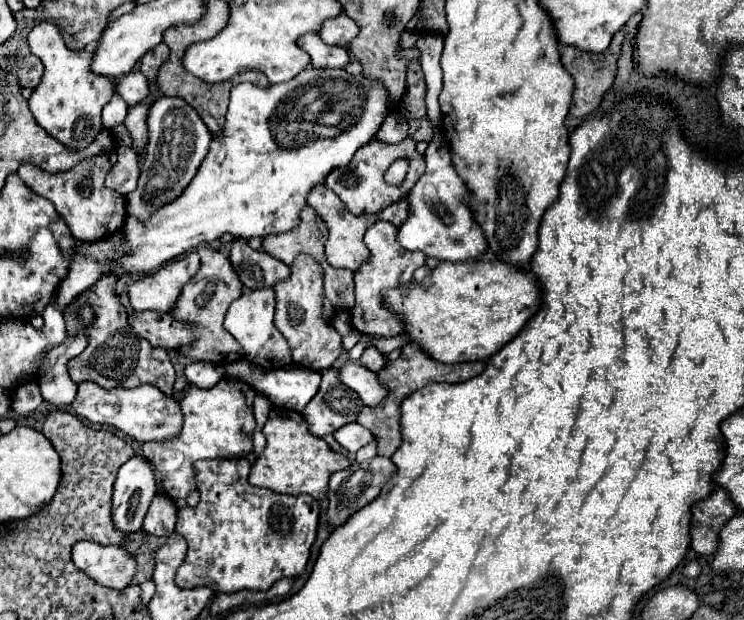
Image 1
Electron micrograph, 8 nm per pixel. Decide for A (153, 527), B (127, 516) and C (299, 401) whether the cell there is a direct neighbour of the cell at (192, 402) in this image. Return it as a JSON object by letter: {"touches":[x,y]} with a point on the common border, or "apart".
{"A":{"touches":[169,496]},"B":{"touches":[148,459]},"C":{"touches":[241,381]}}

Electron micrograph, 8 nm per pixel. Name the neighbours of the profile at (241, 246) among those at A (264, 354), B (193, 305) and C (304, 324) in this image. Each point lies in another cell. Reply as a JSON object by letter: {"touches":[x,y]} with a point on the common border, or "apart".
{"A":{"touches":[258,289]},"B":{"touches":[237,272]},"C":{"touches":[285,279]}}

